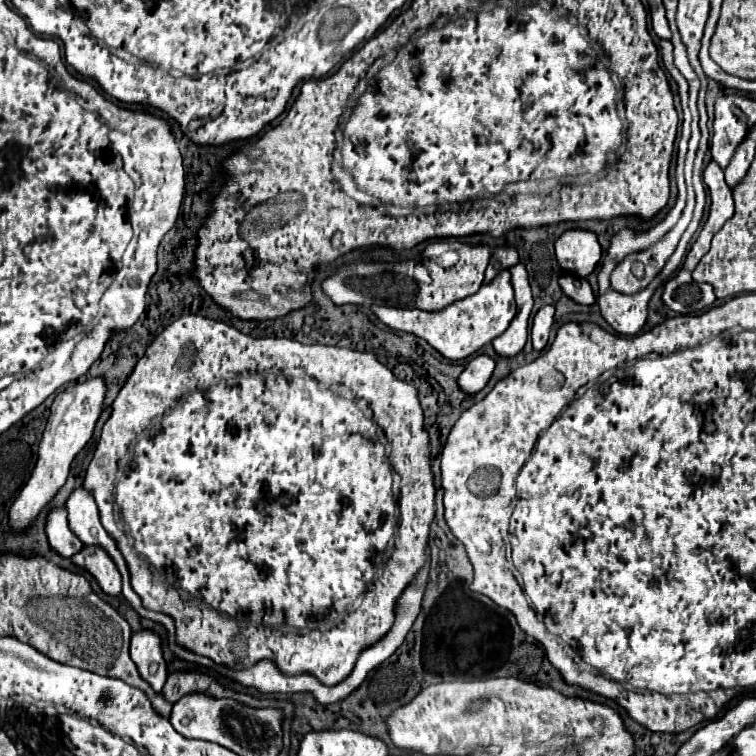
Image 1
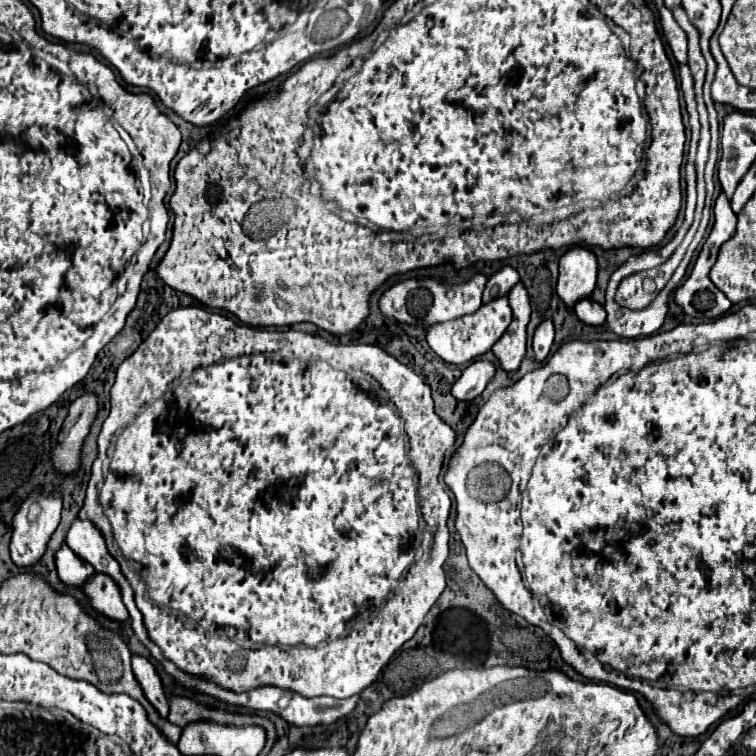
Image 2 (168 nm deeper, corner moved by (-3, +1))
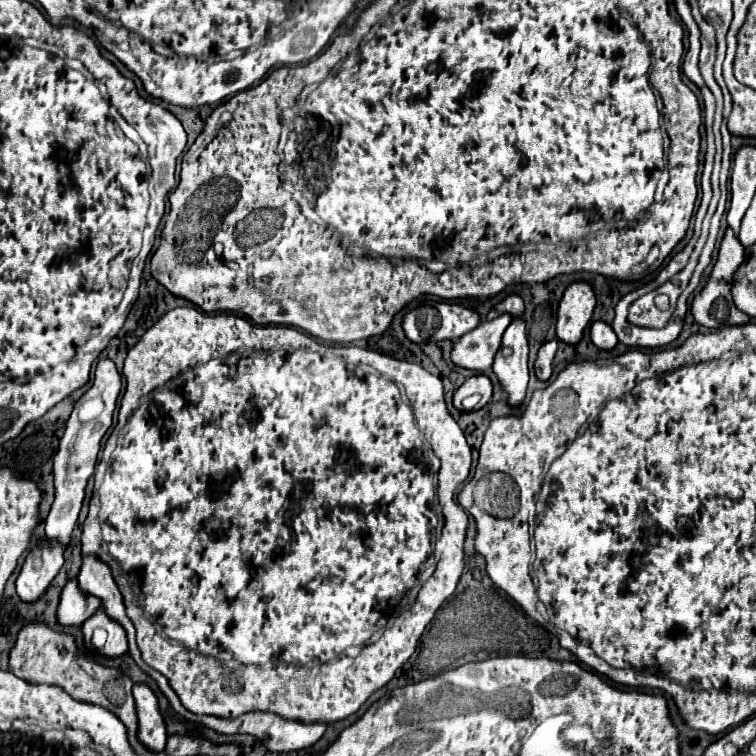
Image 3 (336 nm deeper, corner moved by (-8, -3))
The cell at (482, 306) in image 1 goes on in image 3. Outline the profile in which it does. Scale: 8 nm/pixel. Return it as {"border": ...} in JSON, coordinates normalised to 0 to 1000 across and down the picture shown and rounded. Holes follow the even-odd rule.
{"border":[[[660,418],[649,426],[634,429],[628,437],[618,439],[612,447],[602,450],[597,476],[618,489],[642,492],[649,487],[652,474],[663,458],[663,444],[676,429],[676,418]]]}

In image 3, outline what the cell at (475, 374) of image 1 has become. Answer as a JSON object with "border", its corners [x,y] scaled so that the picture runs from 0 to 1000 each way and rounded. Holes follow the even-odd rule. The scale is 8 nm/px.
{"border":[[[628,495],[607,511],[599,524],[599,534],[607,542],[632,542],[649,530],[651,521],[649,503],[642,495]]]}

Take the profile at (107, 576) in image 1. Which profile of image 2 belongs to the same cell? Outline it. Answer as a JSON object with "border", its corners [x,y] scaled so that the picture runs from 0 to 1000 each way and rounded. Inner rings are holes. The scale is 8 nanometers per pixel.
{"border":[[[124,757],[114,772],[111,772],[111,783],[119,791],[119,799],[127,810],[159,820],[164,823],[169,817],[169,807],[161,796],[161,786],[159,786],[159,775],[138,757]]]}

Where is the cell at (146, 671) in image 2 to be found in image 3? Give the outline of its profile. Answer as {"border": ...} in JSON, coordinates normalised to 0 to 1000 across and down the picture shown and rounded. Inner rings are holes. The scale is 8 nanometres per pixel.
{"border":[[[181,905],[176,907],[176,923],[184,952],[184,971],[181,971],[184,981],[202,995],[213,995],[221,981],[221,968],[218,968],[218,955],[210,944],[205,918],[200,915],[197,907]]]}

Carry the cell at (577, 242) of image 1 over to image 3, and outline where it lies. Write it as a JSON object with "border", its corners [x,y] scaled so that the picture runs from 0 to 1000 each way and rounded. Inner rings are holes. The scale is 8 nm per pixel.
{"border":[[[758,373],[737,410],[737,450],[747,455],[766,455],[771,437],[779,429],[787,407],[787,389],[776,373]]]}

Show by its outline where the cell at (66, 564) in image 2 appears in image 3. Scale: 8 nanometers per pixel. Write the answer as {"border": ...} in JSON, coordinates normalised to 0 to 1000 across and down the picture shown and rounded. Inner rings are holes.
{"border":[[[91,767],[81,783],[81,796],[75,804],[75,820],[81,828],[107,828],[131,804],[131,791],[104,786],[99,767]]]}

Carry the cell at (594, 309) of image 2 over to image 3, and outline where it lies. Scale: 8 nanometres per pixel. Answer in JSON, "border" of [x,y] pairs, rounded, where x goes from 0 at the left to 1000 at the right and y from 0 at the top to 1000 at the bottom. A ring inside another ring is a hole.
{"border":[[[787,426],[782,431],[782,452],[792,460],[792,463],[811,463],[816,455],[816,444],[808,437],[806,429],[800,426]]]}

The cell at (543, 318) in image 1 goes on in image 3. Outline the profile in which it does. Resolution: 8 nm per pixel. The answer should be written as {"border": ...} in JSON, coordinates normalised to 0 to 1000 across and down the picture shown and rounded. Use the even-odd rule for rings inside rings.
{"border":[[[729,450],[729,452],[721,452],[713,463],[713,471],[708,476],[708,497],[718,505],[724,505],[731,495],[731,474],[734,474],[734,466],[737,466],[737,450]]]}

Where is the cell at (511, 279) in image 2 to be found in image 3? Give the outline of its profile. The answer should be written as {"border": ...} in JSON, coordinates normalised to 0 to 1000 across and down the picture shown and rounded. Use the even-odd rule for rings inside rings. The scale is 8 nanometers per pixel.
{"border":[[[673,389],[665,399],[660,399],[652,410],[655,415],[676,415],[681,421],[692,421],[692,413],[694,413],[694,405],[692,405],[692,397],[689,392],[684,389]]]}

